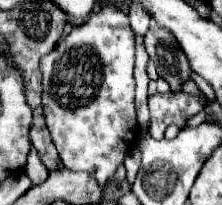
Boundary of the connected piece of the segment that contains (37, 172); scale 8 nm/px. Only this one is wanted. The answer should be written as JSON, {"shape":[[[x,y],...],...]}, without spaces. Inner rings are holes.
{"shape":[[[33,148],[33,152],[29,154],[29,162],[27,162],[25,174],[29,176],[29,180],[33,182],[33,186],[43,184],[43,182],[47,180],[47,176],[49,176],[49,172],[47,172],[47,168],[43,166],[43,162],[39,160],[39,156],[37,156],[37,150],[35,150],[35,148]]]}

